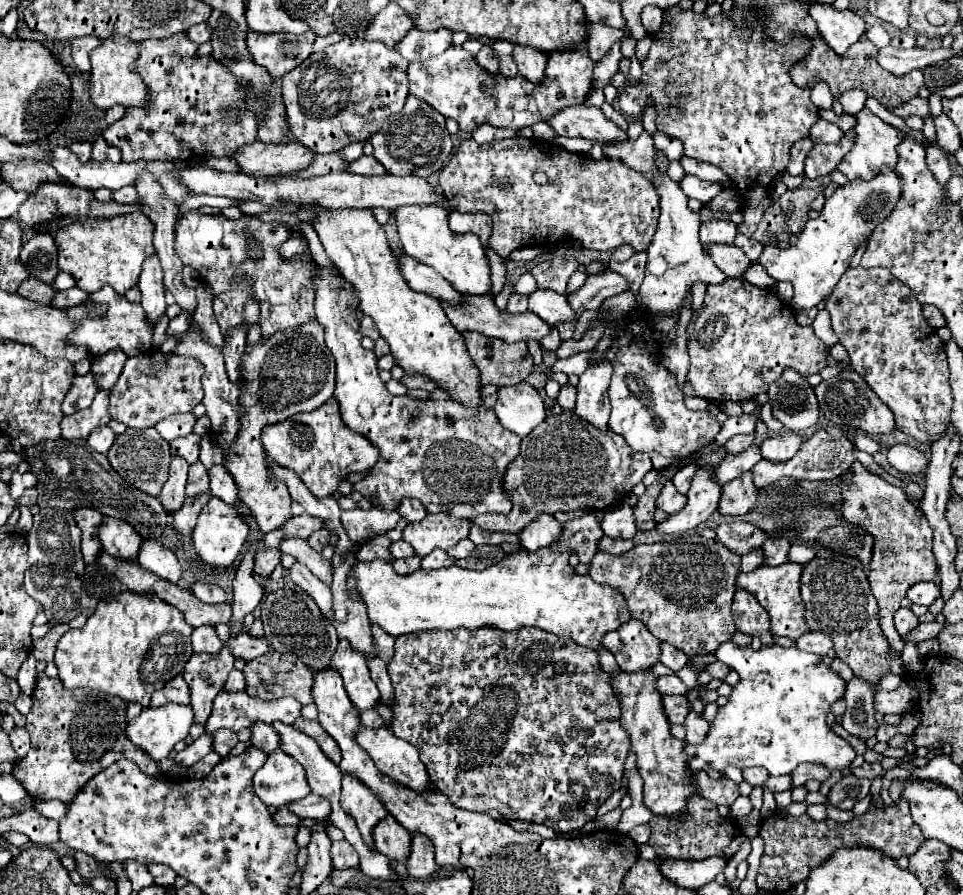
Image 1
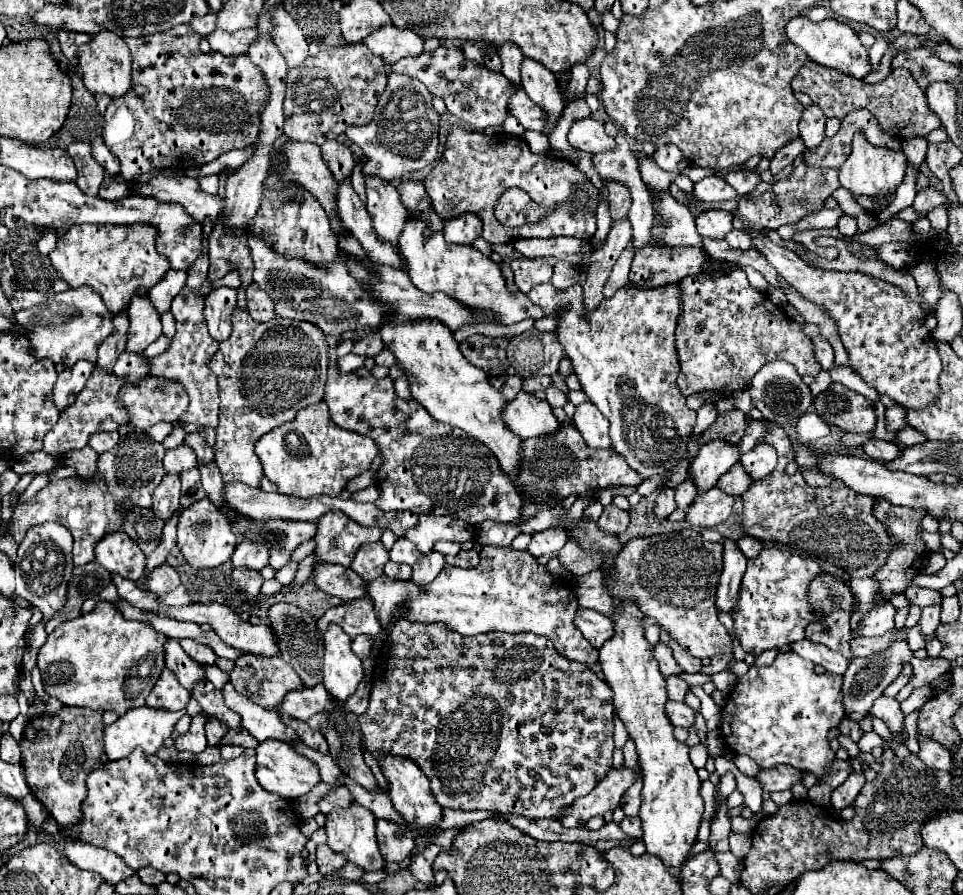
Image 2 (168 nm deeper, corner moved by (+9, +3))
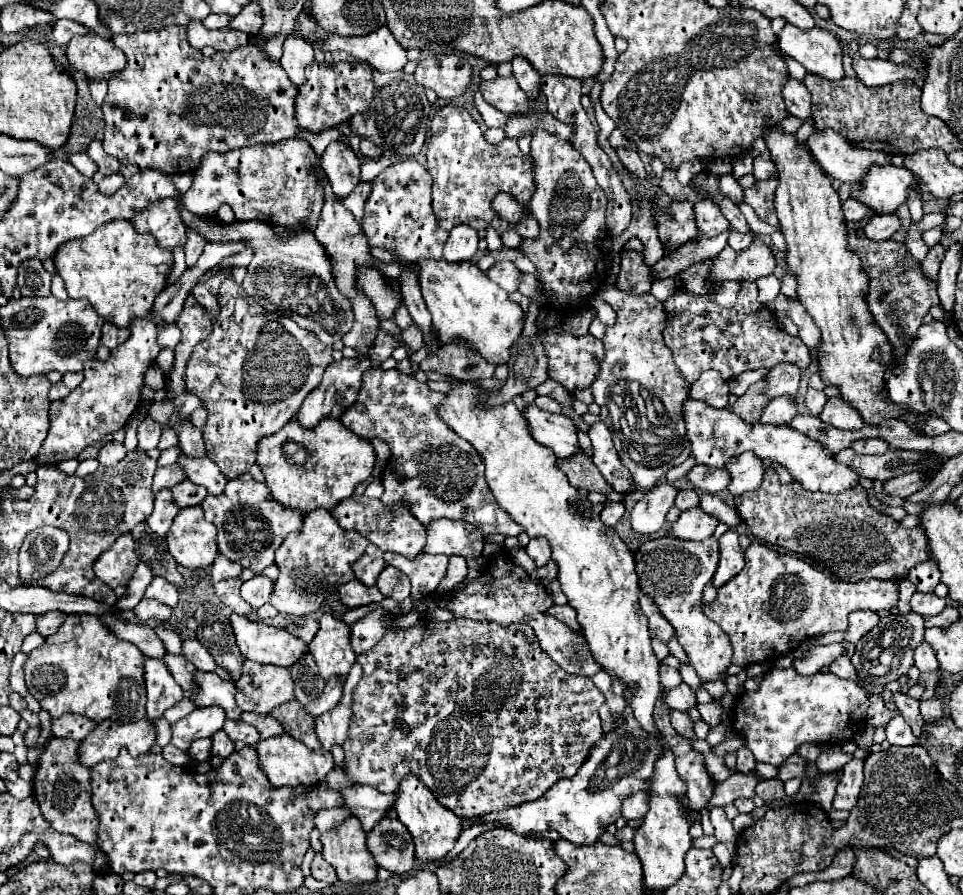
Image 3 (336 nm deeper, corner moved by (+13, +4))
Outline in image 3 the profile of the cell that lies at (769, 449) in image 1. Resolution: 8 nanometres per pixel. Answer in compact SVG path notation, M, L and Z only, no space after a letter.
M751 451L731 459L727 463L727 469L731 473L731 483L727 489L733 495L741 495L745 491L755 491L761 485L763 465L761 465L761 459L757 459Z

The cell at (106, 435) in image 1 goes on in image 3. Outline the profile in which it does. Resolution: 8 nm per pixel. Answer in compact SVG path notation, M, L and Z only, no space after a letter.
M105 443L105 447L101 447L99 451L99 457L97 461L103 465L103 467L115 467L123 457L125 457L127 449L121 445L121 443Z

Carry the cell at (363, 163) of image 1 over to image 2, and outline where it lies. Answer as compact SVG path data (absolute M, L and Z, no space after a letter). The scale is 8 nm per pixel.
M365 176L367 184L367 212L373 220L373 228L381 242L389 242L399 252L399 236L403 232L407 212L397 200L397 190L387 180Z

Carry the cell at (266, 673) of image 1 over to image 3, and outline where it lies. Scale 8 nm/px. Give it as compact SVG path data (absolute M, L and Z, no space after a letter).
M243 661L241 677L235 681L235 701L243 711L269 713L273 707L293 701L293 689L289 669Z

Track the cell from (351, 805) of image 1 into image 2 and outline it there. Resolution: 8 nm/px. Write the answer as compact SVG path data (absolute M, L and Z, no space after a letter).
M353 802L353 808L333 808L333 812L327 814L325 832L327 832L329 848L337 854L343 854L347 858L347 862L359 866L365 872L385 868L385 860L383 860L377 840L375 840L375 816L371 810L363 808L357 802Z

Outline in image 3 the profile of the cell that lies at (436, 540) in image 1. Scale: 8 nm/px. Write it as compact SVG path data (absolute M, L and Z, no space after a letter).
M435 519L433 523L427 523L427 537L423 551L429 555L451 555L459 553L465 559L479 557L483 551L483 537L477 527L471 527L469 523L461 519Z

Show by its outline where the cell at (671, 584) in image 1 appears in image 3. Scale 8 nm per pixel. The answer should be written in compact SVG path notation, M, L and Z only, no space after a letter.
M665 535L653 541L641 543L633 551L633 557L635 557L641 591L653 597L661 615L673 625L675 639L685 649L689 657L689 665L697 671L697 675L703 681L721 679L723 671L731 663L733 647L725 631L721 631L703 613L703 589L711 581L719 563L717 539L709 537L701 543L689 543L681 539L669 539L669 535Z

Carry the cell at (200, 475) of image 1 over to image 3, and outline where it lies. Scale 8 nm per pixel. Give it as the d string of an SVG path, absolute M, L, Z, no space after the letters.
M183 479L181 485L171 489L175 503L183 509L183 507L191 507L191 505L199 505L205 497L207 497L207 489L201 485L195 485L191 479Z

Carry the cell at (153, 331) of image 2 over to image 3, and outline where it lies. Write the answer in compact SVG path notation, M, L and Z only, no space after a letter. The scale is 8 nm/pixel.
M135 319L129 329L131 337L119 347L111 349L111 357L105 363L93 363L93 359L85 363L85 379L81 381L81 385L73 393L69 393L69 397L51 403L51 427L47 439L39 449L37 463L51 465L77 457L85 447L99 443L105 435L123 429L127 419L141 405L139 389L143 387L143 373L147 365L157 357L161 347L157 347L157 327L153 321Z

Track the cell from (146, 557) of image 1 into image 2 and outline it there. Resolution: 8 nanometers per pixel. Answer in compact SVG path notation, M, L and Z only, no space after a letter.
M163 564L161 568L157 568L157 572L153 572L153 576L149 576L149 584L147 590L153 594L167 594L171 590L175 590L179 586L179 574L175 568L171 568L169 564Z

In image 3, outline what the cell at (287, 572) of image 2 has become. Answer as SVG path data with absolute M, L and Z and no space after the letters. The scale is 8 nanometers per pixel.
M255 575L253 579L245 581L243 587L241 587L241 597L247 603L251 603L253 609L267 603L271 593L273 593L273 581L269 577L265 577L265 575Z

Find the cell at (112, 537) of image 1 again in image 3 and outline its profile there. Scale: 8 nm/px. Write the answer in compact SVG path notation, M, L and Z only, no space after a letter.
M125 533L107 551L103 551L97 557L93 571L103 583L107 583L109 587L115 589L119 585L129 583L137 563L139 563L139 559L133 549L133 537L129 533Z

